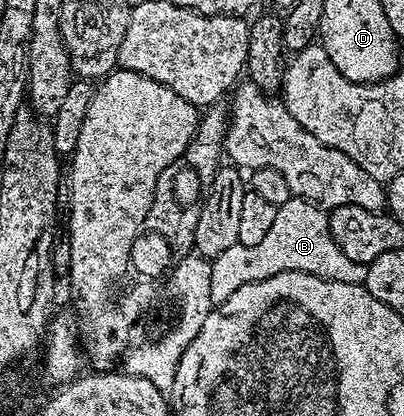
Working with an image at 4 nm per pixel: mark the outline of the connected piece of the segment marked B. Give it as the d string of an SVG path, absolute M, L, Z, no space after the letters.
M292 197L284 205L278 207L275 219L272 220L272 226L268 233L256 245L244 245L238 242L232 245L232 249L224 249L212 260L212 301L215 305L228 301L240 285L252 285L256 281L264 281L268 277L276 277L285 271L299 271L315 275L328 281L344 281L345 283L365 284L368 277L368 266L364 263L352 261L352 257L347 257L344 249L336 245L336 241L330 232L330 216L318 204L310 202L309 199L299 199Z

